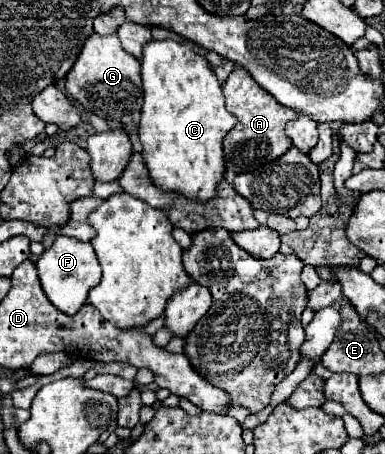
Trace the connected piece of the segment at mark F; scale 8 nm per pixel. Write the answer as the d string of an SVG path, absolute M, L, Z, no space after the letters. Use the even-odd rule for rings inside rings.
M65 235L57 237L53 241L53 247L47 247L39 255L37 273L49 301L67 315L73 315L79 311L79 307L87 301L89 289L101 279L101 267L91 243L81 243L79 239L65 237Z

